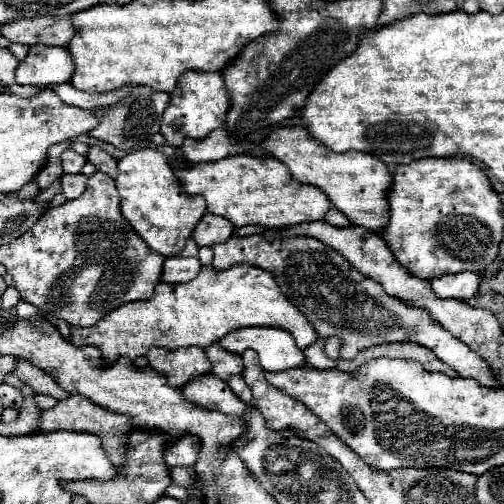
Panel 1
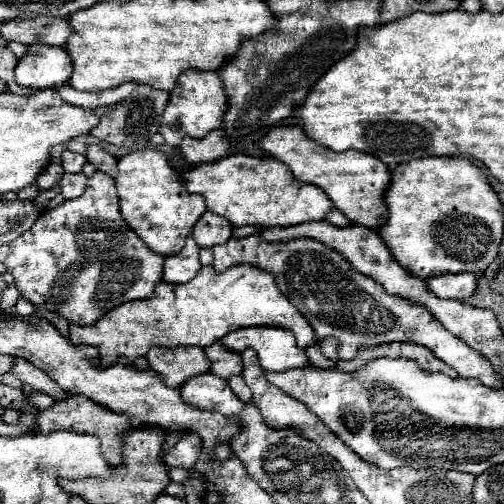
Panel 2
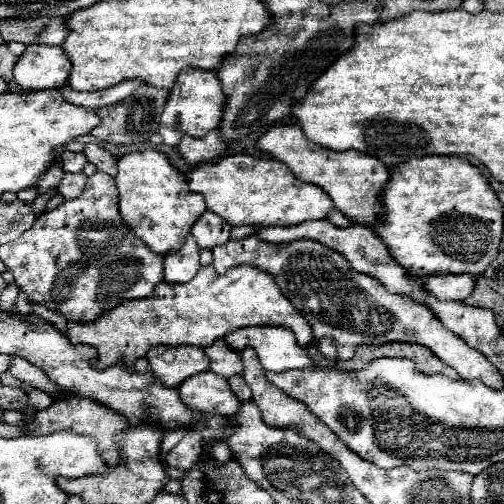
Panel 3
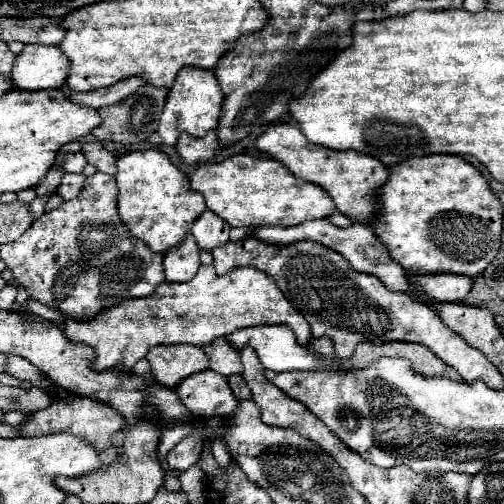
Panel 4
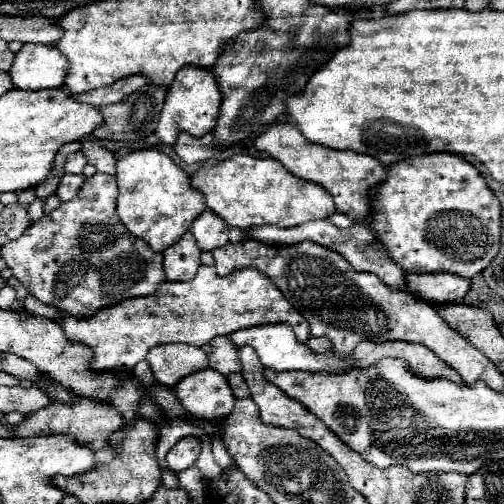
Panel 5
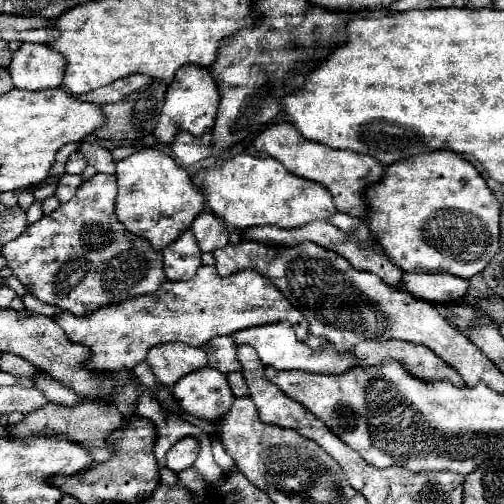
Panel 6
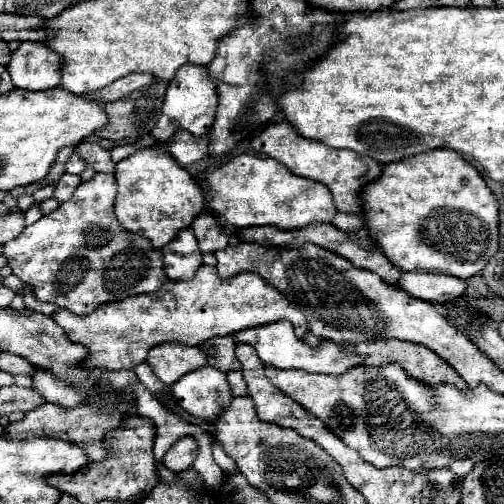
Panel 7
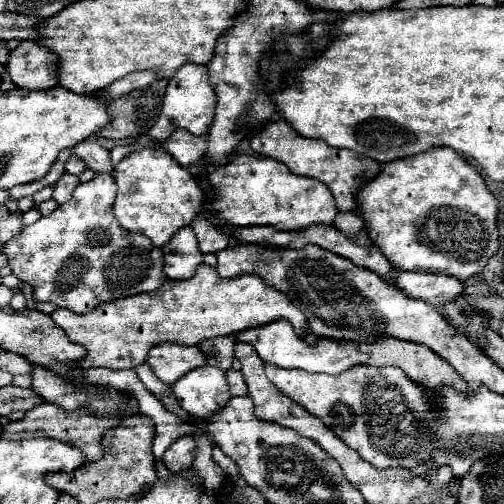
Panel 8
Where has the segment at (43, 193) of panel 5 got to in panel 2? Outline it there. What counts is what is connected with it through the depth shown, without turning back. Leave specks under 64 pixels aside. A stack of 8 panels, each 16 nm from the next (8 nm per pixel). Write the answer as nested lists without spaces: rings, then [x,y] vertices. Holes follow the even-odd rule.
[[[60,144],[60,146],[54,146],[52,148],[52,162],[50,162],[50,166],[40,174],[40,178],[38,178],[38,188],[40,188],[40,192],[46,192],[46,190],[50,190],[52,186],[56,186],[58,182],[60,182],[60,178],[62,178],[62,174],[64,174],[64,170],[60,168],[60,154],[66,150],[66,144]]]

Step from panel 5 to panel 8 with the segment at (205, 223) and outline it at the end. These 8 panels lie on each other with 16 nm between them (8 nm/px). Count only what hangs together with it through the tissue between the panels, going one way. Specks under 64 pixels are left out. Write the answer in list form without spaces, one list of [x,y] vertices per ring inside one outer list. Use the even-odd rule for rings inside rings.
[[[196,216],[192,222],[194,234],[198,238],[198,246],[202,254],[216,254],[228,246],[228,236],[222,234],[220,228],[216,228],[208,218]]]

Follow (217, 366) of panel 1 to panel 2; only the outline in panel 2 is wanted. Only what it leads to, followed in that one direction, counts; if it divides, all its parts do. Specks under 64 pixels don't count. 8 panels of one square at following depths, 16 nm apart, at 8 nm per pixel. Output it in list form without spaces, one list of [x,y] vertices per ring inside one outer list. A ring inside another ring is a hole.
[[[220,340],[216,344],[212,344],[210,348],[204,348],[206,356],[212,362],[212,372],[222,376],[222,378],[230,378],[234,374],[242,374],[242,358],[236,356],[236,352],[228,352],[224,350],[224,344],[220,344]]]

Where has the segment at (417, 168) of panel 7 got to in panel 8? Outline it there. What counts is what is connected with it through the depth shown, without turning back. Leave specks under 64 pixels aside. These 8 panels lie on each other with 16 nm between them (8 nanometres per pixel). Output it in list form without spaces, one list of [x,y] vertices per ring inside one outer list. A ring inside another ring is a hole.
[[[430,148],[428,152],[384,164],[372,180],[358,186],[356,204],[358,214],[364,218],[368,236],[380,252],[384,252],[388,262],[402,270],[448,274],[458,280],[466,280],[478,274],[486,266],[488,258],[498,250],[498,202],[482,176],[452,148]]]

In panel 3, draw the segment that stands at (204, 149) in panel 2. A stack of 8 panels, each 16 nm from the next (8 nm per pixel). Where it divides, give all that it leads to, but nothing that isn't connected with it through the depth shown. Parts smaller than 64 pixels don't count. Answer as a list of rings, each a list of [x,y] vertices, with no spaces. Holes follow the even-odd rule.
[[[218,130],[208,132],[204,138],[192,138],[188,134],[184,134],[180,138],[180,144],[176,146],[178,154],[186,160],[186,164],[200,164],[200,162],[208,162],[216,156],[220,156],[228,146],[220,140]]]

